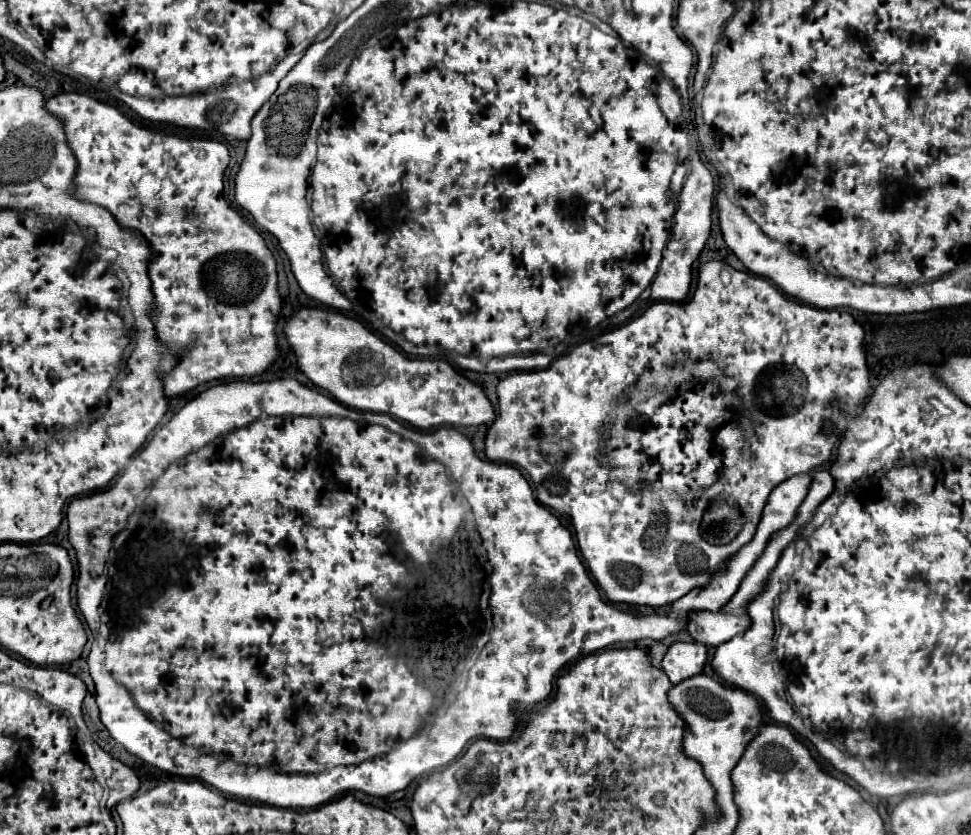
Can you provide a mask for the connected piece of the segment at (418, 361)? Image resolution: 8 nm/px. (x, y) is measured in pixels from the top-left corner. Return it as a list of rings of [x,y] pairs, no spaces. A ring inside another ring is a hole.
[[[299,308],[283,324],[283,334],[297,356],[299,370],[317,386],[345,406],[389,414],[397,420],[407,422],[419,430],[431,430],[439,426],[479,426],[493,422],[493,406],[487,396],[473,382],[457,374],[445,360],[430,358],[409,358],[396,347],[387,344],[383,338],[373,334],[363,322],[347,318],[337,310],[325,308]]]

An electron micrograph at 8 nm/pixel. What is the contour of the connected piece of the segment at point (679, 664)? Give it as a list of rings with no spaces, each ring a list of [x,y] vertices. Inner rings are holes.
[[[679,642],[669,648],[663,658],[663,670],[673,684],[693,678],[703,672],[707,662],[707,648],[699,642]]]

